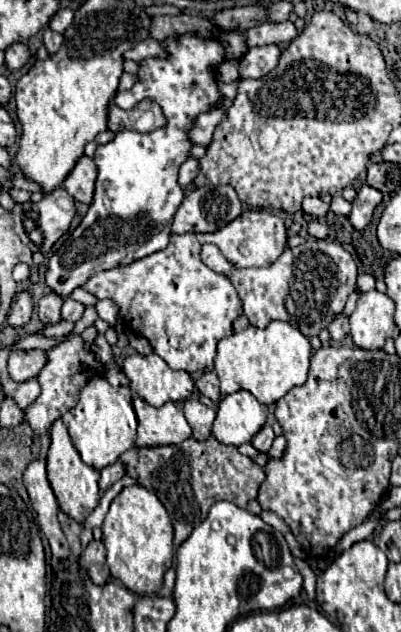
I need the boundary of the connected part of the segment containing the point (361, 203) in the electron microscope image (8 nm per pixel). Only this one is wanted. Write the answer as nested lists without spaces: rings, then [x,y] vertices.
[[[366,183],[360,187],[356,199],[352,201],[352,213],[350,213],[350,221],[354,229],[364,229],[370,223],[372,213],[380,201],[382,201],[382,193],[378,189]]]

